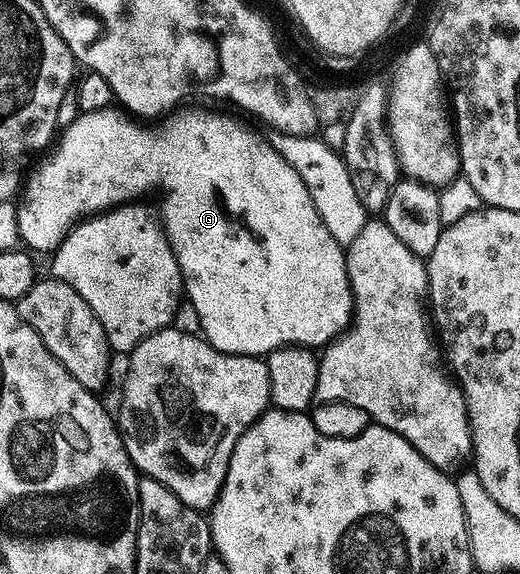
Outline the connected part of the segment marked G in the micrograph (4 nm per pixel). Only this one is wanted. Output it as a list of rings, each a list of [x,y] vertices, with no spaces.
[[[193,106],[190,110],[181,109],[174,109],[160,120],[153,120],[148,124],[139,124],[136,117],[130,116],[121,108],[110,108],[86,114],[78,113],[77,119],[60,131],[52,147],[53,155],[38,164],[37,171],[34,174],[32,171],[28,175],[27,185],[20,191],[19,201],[16,203],[18,239],[30,251],[52,252],[69,235],[74,226],[104,211],[124,206],[134,200],[141,200],[144,194],[158,190],[161,193],[159,222],[181,269],[184,297],[188,305],[190,302],[194,312],[197,313],[197,322],[202,330],[200,333],[205,341],[211,343],[216,350],[222,350],[228,354],[254,356],[267,356],[272,350],[277,350],[281,346],[324,347],[342,333],[349,324],[353,310],[353,293],[349,287],[349,277],[345,267],[345,250],[334,240],[331,232],[327,232],[311,200],[311,192],[307,192],[307,184],[303,184],[299,172],[295,172],[295,168],[285,159],[285,155],[277,151],[276,145],[272,141],[269,143],[263,135],[256,134],[247,123],[240,122],[229,114],[220,114],[217,110],[204,110],[201,106]]]

